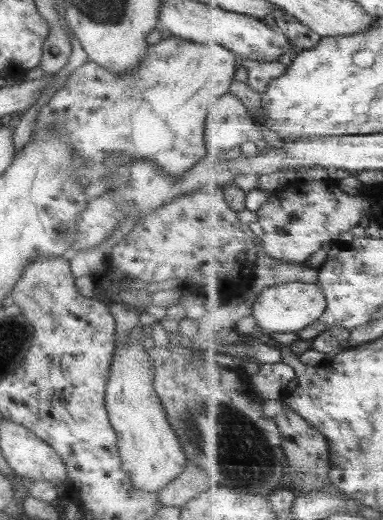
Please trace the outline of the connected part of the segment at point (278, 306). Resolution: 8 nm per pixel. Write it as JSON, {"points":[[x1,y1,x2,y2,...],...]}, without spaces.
{"points":[[295,281,266,289,264,293,259,295,259,300,254,304,253,315,257,319,259,328,268,334,299,333,318,323,327,312,328,306,327,294,324,293,319,283]]}

